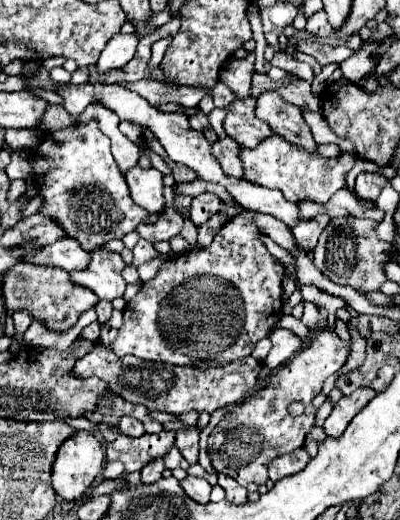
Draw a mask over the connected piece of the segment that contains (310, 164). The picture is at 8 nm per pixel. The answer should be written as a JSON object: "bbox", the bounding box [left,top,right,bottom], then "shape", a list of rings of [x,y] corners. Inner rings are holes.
{"bbox":[241,135,355,203],"shape":[[[279,135],[261,141],[255,149],[241,149],[241,161],[245,165],[245,179],[269,189],[279,189],[287,201],[299,203],[301,199],[313,199],[315,203],[327,203],[331,195],[345,187],[345,177],[355,165],[355,157],[345,151],[339,159],[323,159],[319,155],[305,155]]]}

